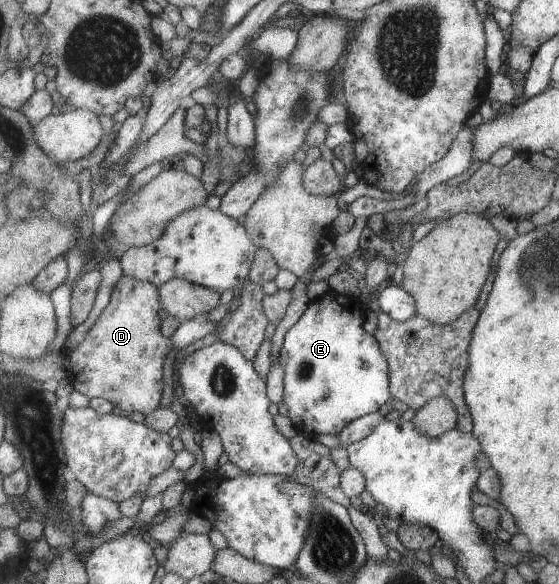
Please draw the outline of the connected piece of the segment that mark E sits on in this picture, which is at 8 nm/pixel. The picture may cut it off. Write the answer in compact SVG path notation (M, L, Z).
M329 284L329 290L311 301L309 310L287 333L281 350L281 360L286 370L284 401L290 406L290 417L296 422L297 428L310 440L317 441L319 434L338 436L351 422L380 412L387 402L394 399L390 361L376 336L365 330L363 323L367 315L361 298L341 294Z

